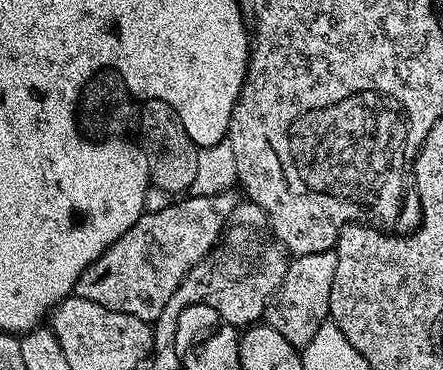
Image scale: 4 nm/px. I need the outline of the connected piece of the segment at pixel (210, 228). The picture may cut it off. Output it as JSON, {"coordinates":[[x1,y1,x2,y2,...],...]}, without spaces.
{"coordinates":[[236,193,190,194,187,200,175,199,164,210,143,211,142,217,80,274,73,295,120,314,132,314,132,318,158,320,188,270,202,261,222,237,232,210,240,203]]}

